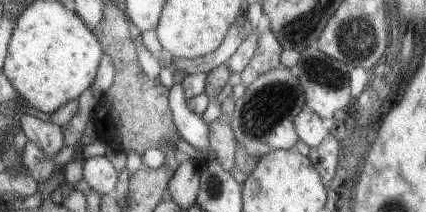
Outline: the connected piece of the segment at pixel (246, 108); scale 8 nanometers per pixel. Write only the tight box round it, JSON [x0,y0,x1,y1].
[230,66,305,160]

